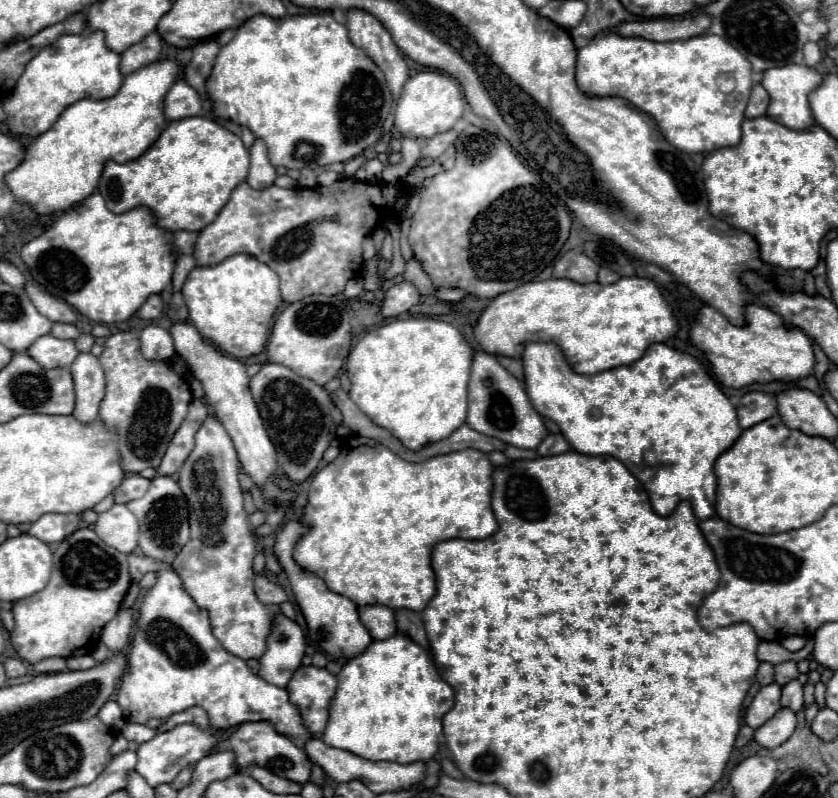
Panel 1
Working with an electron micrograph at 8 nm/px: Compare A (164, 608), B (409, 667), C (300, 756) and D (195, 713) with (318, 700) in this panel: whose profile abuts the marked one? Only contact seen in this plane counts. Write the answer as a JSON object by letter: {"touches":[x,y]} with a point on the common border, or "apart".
{"A":{"touches":[299,712]},"B":{"touches":[329,704]},"C":"apart","D":"apart"}

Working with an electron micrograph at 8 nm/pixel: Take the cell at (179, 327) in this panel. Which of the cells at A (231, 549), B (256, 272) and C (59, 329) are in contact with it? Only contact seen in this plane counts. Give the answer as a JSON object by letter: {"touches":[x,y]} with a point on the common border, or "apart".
{"A":{"touches":[230,439]},"B":{"touches":[212,343]},"C":"apart"}

